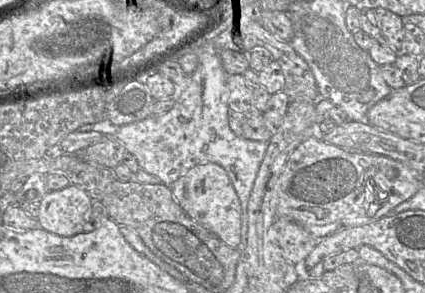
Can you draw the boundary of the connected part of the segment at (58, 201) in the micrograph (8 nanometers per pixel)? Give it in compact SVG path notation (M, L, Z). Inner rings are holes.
M68 187L49 191L39 202L40 228L55 235L71 237L84 232L90 219L93 199L81 188Z

